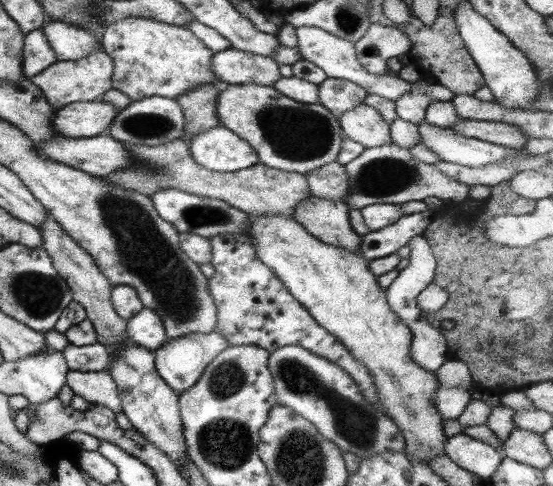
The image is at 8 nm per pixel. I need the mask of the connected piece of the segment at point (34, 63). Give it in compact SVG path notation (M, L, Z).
M41 29L27 32L24 35L22 47L22 74L29 79L42 72L44 68L56 62L54 51L50 48L48 40L44 38Z

